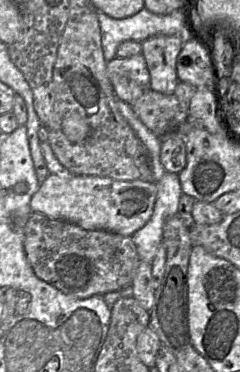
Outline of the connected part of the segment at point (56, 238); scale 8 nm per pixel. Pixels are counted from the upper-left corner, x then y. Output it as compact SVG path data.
M33 212L25 228L25 253L36 276L64 294L86 299L132 285L141 262L132 237L104 230L85 230Z

